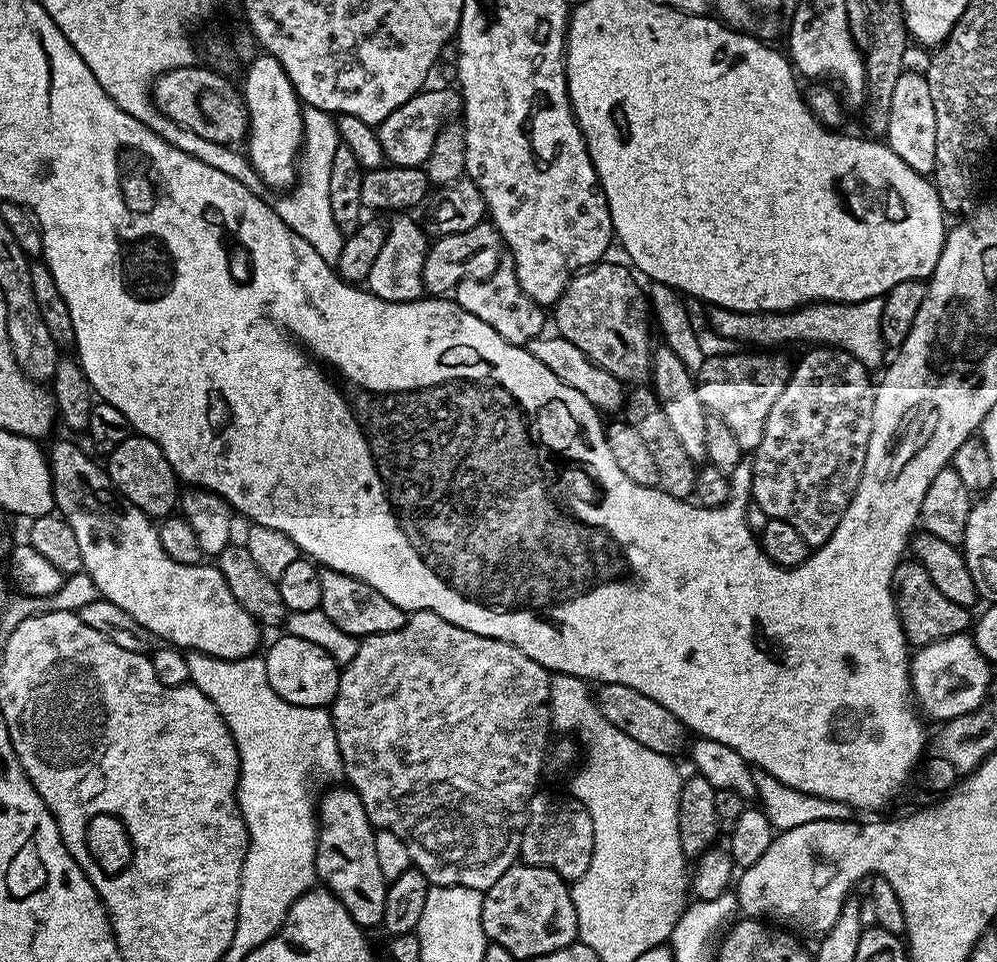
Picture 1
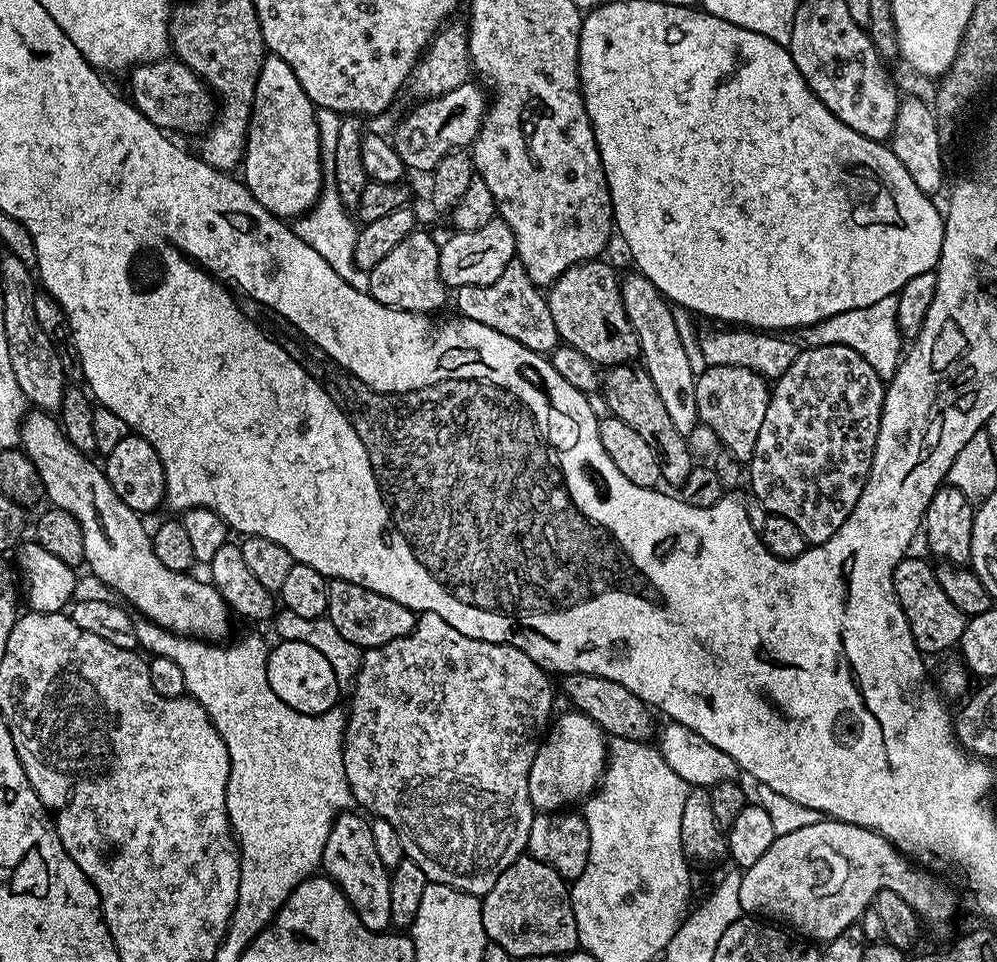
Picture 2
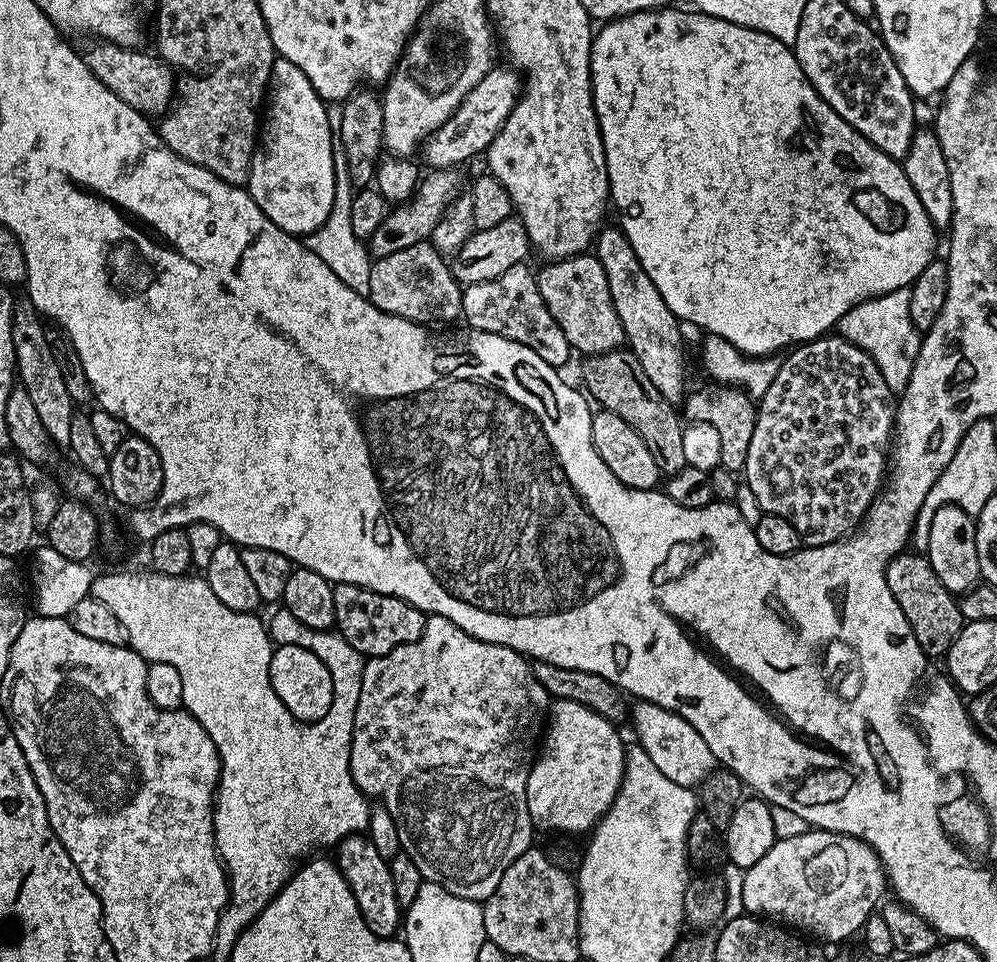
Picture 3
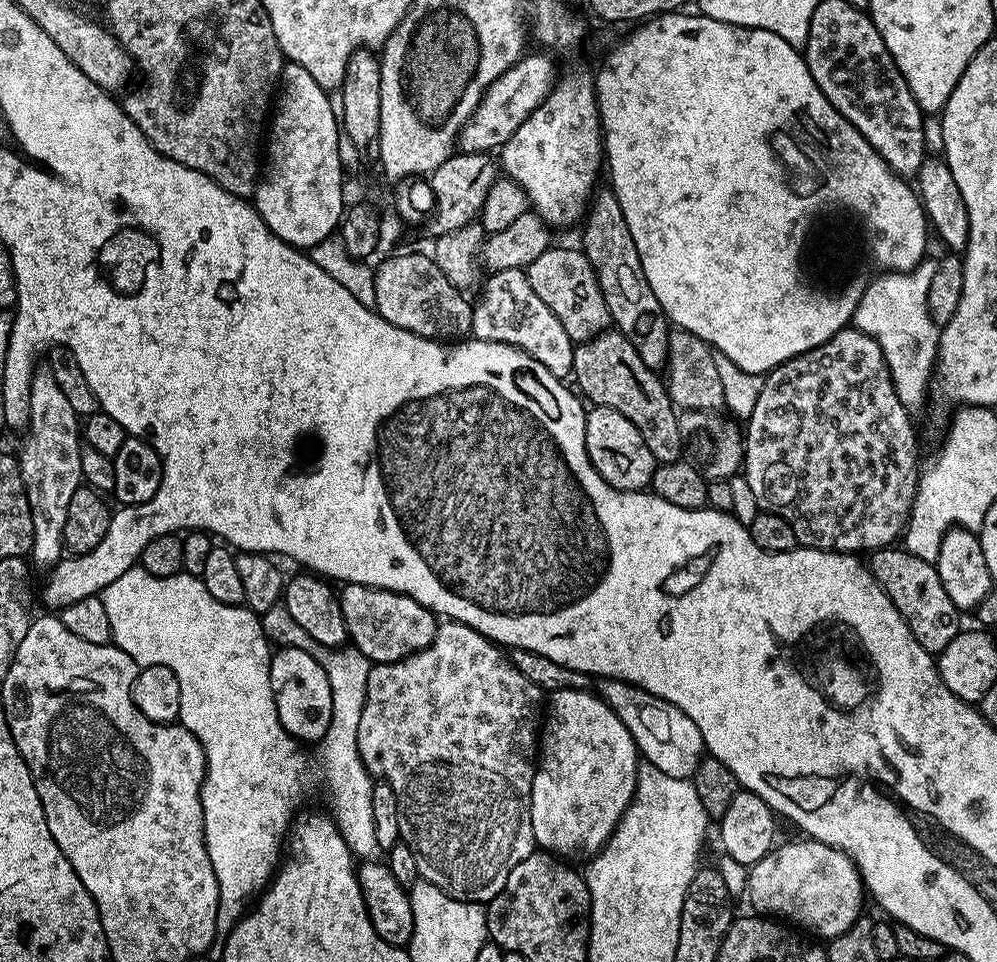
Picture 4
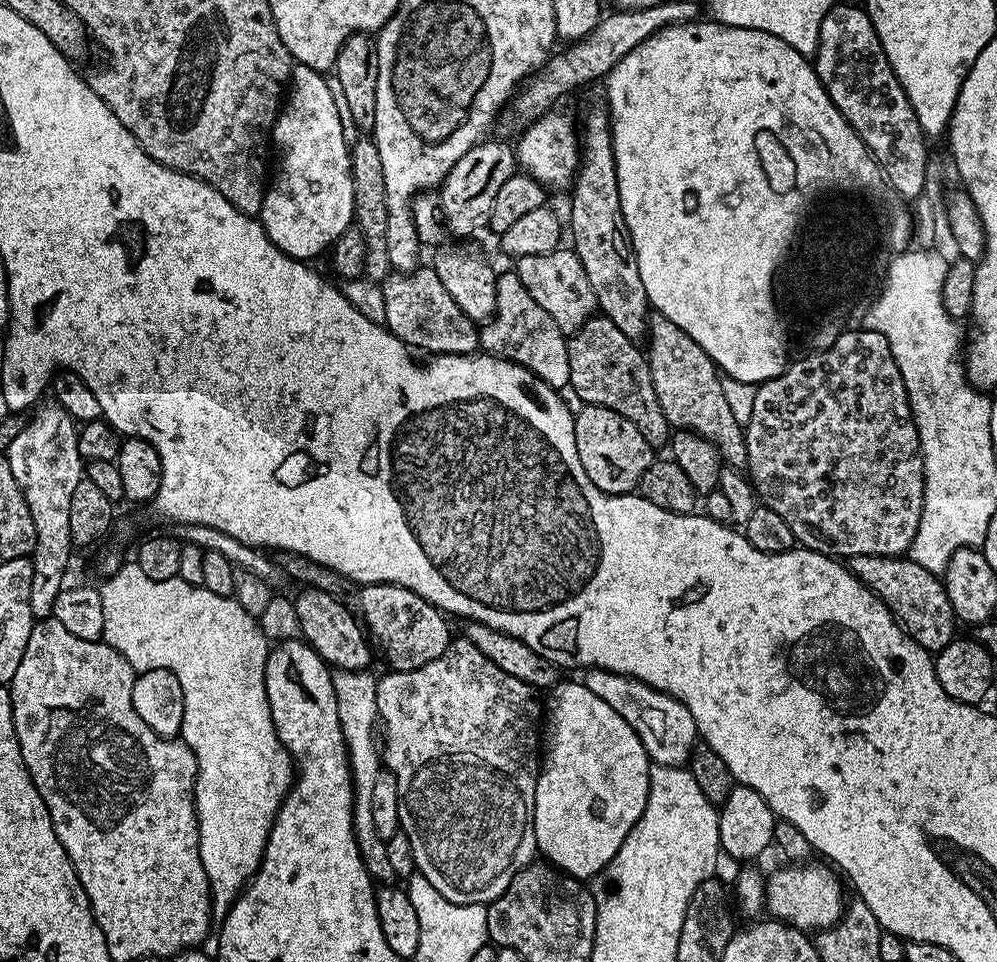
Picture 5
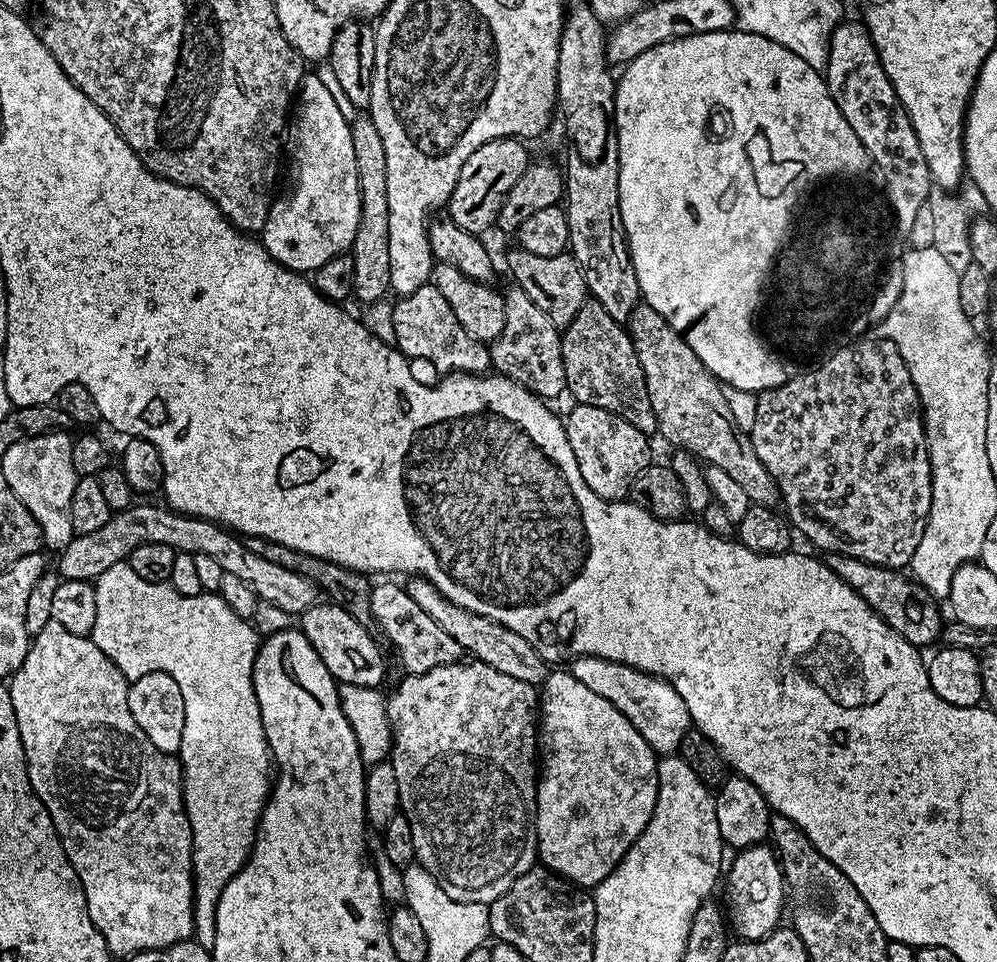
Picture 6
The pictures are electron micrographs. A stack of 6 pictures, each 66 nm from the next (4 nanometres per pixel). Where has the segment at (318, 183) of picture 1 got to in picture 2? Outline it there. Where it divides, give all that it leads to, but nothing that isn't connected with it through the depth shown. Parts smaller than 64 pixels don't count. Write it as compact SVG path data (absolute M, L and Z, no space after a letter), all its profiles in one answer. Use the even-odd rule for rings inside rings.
M329 108L316 109L316 121L320 131L320 159L324 161L324 190L311 212L295 217L294 227L298 238L302 238L306 246L310 246L321 258L330 262L338 278L351 281L352 272L354 273L354 242L358 228L357 225L352 225L352 220L348 217L351 216L349 209L344 207L342 198L338 198L338 188L334 186L334 150L338 146L338 126L341 119L339 112Z

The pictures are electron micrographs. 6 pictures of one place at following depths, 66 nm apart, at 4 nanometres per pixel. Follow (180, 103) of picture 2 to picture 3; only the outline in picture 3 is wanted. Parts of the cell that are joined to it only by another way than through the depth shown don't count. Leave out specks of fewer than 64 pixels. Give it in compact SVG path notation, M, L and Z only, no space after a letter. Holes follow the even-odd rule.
M96 38L89 44L92 45L82 52L86 66L90 66L94 75L114 94L118 94L126 106L134 106L134 110L149 118L159 118L172 107L178 92L178 76L159 55L147 56L140 52L139 47L123 48L113 40Z

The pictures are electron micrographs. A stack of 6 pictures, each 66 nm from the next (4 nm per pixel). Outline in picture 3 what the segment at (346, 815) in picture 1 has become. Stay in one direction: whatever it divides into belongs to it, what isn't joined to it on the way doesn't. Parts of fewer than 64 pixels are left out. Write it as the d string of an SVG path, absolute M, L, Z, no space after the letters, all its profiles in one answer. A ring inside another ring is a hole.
M364 834L344 837L335 852L334 863L346 878L348 889L354 894L354 902L358 902L358 910L366 926L370 926L376 936L395 937L402 928L402 909L398 894L394 894L394 878L390 878L389 861L384 860L378 850L374 850L372 841Z

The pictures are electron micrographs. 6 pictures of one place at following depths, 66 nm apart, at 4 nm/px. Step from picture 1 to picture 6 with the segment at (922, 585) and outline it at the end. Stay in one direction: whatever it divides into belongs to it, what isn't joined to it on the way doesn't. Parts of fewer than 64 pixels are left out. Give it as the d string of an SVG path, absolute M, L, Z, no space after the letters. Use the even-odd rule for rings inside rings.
M829 552L826 563L844 584L848 584L857 594L891 626L906 642L917 646L936 644L940 639L942 619L937 601L911 575L894 568L883 568L853 556L843 556L841 552Z

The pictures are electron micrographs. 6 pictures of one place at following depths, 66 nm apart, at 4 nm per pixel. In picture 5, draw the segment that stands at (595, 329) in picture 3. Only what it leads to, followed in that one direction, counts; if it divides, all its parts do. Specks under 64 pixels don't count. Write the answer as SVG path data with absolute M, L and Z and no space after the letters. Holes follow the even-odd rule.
M571 247L555 248L550 254L530 254L515 261L514 271L522 278L522 286L530 290L530 298L554 318L558 330L571 334L580 329L589 318L597 315L594 286L586 278L586 270Z

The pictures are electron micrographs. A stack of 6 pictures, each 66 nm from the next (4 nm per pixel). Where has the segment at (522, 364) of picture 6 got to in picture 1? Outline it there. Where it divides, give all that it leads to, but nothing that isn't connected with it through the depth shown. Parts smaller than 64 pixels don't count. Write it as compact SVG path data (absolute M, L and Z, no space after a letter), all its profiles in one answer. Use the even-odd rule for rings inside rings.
M502 258L490 278L458 282L454 299L458 306L462 306L462 310L474 314L474 318L482 318L482 322L491 326L507 344L527 346L530 341L541 339L545 331L545 309L535 304L522 290L522 286L518 286L518 274L510 258Z

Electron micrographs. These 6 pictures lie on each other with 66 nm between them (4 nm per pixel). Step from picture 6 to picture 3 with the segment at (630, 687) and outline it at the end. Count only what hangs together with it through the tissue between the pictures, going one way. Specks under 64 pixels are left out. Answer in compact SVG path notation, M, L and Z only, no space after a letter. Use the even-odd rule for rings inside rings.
M645 700L633 705L633 708L632 705L630 708L630 720L632 716L636 736L640 739L637 740L639 747L644 748L646 754L650 754L650 762L654 762L654 766L658 766L658 770L662 770L666 778L678 782L678 786L695 789L707 776L716 771L718 761L714 758L710 746L706 746L706 738L702 738L702 734L698 734L698 730L690 726L686 718Z

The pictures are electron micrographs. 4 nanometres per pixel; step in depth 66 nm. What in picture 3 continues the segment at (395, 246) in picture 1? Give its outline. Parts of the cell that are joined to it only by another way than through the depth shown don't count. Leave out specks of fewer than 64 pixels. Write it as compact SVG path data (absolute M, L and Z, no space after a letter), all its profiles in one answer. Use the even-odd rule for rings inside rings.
M423 240L414 246L399 248L386 258L371 261L366 295L378 310L425 326L436 326L438 322L461 317L463 287L453 278L447 259L442 258L435 246L435 243Z

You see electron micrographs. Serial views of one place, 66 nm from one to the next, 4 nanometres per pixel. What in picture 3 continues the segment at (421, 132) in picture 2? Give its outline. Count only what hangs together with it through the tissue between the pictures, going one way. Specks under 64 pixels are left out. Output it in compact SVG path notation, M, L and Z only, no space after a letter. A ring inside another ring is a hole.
M493 66L486 78L482 78L482 82L478 82L478 86L474 86L474 90L466 94L452 117L424 141L422 153L424 152L424 160L429 169L456 168L475 156L483 157L487 153L490 142L494 140L498 130L502 130L522 91L521 73L511 66L503 67Z

